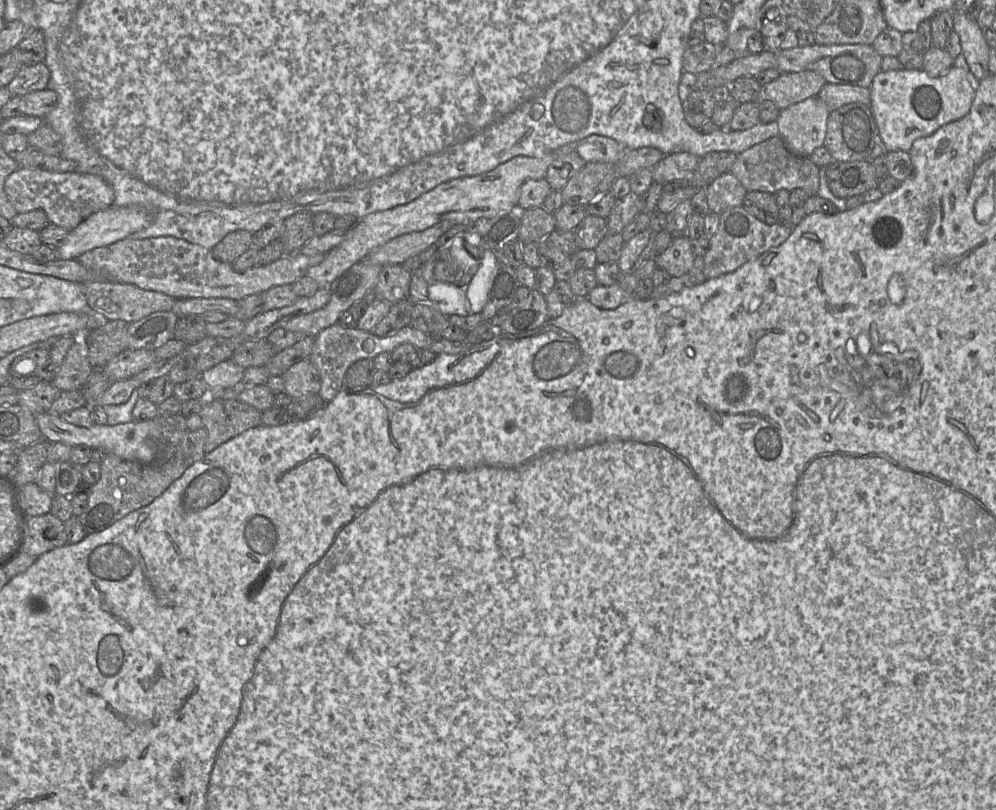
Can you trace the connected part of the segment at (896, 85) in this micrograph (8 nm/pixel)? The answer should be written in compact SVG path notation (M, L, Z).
M960 62L945 75L931 77L923 69L879 71L870 86L870 107L887 151L909 152L913 142L941 126L965 117L975 99L975 77Z

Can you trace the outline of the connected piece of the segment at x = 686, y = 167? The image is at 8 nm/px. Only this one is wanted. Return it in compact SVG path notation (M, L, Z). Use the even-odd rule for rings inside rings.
M678 152L668 154L652 168L653 181L666 184L673 181L687 181L697 169L700 157L688 153Z

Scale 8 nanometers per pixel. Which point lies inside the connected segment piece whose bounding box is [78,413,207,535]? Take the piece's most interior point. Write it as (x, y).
(124, 486)

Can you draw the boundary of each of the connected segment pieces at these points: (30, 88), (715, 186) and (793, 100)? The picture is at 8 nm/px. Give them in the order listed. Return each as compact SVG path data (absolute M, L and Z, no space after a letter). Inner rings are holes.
M44 62L21 66L13 80L7 85L12 97L47 88L50 71Z
M727 172L711 182L705 192L710 211L720 215L731 207L741 206L747 190L731 172Z
M814 71L783 72L762 86L762 98L771 100L779 110L783 110L817 96L825 83L825 79Z

